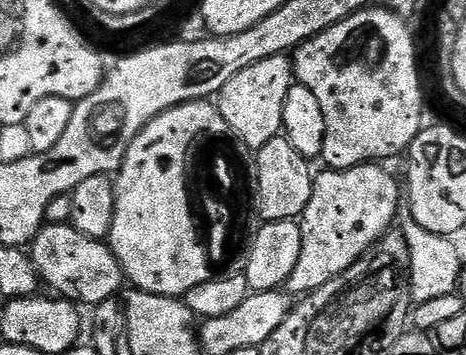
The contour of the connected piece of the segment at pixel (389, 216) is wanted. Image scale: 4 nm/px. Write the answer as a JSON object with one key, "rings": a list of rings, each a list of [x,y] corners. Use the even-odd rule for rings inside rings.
{"rings":[[[378,162],[362,163],[353,169],[345,169],[344,171],[332,171],[323,169],[314,176],[311,184],[311,196],[309,197],[309,205],[305,205],[303,214],[298,220],[299,228],[301,229],[301,258],[297,261],[297,269],[293,269],[293,273],[289,273],[289,281],[285,284],[285,290],[292,297],[306,297],[311,292],[321,289],[321,285],[325,285],[329,281],[333,281],[333,277],[337,277],[341,273],[345,273],[345,269],[352,267],[361,256],[367,252],[370,247],[374,247],[388,231],[392,230],[395,219],[395,214],[399,211],[399,199],[401,203],[401,183],[394,179],[389,172],[386,171],[386,166],[380,165]]]}

